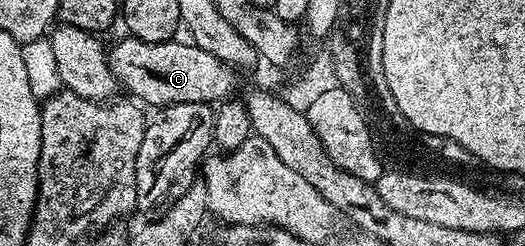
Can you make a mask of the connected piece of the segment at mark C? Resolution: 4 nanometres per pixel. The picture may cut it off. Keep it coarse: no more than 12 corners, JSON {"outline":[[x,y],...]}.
{"outline":[[131,35],[108,49],[134,101],[212,105],[234,95],[234,69],[177,38]]}

